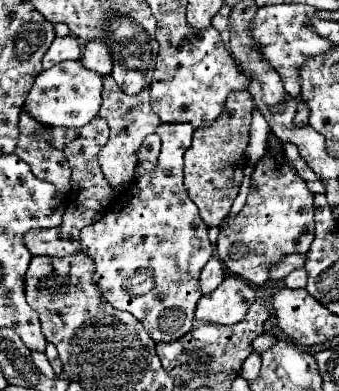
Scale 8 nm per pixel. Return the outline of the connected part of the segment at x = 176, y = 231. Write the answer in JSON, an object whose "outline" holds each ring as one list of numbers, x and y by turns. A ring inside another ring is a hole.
{"outline":[[161,124,161,126,157,128,157,134,159,134,159,138,161,138,163,144,161,144,161,154,159,154,157,170,135,180,135,184,131,186,133,190,129,188,127,194,115,204,119,210,115,210,115,208,109,210,101,220,97,220,95,224,83,228,83,232,81,232,81,246,83,246,83,250,93,258,93,262,95,262,95,278,93,278,93,280,95,280,95,284,99,286,103,298,105,298,109,304,113,304,115,308,131,312,131,314,145,326,145,330,149,332,149,336,151,336,155,342,173,342,173,340,181,338,183,334,187,334,187,332,191,330,195,304,197,304,197,300,201,298,201,290,199,290,199,272,201,272,201,268,209,262,209,258,213,256,213,250,215,250,213,244,211,244,209,238,207,238,207,224,201,220,201,216,199,216,199,212,197,212,197,206,189,200,187,188,185,188,185,184,183,184,183,154,185,154,185,150,191,146,191,136,193,136,193,132,195,132,195,128,189,126,189,124]]}

